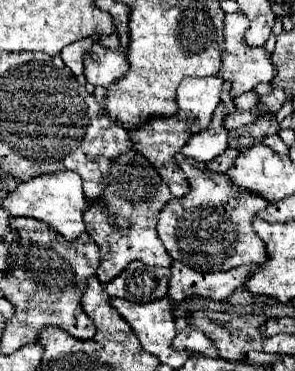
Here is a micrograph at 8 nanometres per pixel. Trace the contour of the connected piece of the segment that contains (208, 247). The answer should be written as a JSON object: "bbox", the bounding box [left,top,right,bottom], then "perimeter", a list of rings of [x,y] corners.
{"bbox":[157,155,271,273],"perimeter":[[[179,155],[177,163],[183,167],[193,191],[181,199],[171,199],[161,211],[157,233],[169,255],[201,273],[229,271],[247,263],[265,263],[267,247],[253,231],[253,221],[271,201],[253,191],[237,191],[227,173],[213,173],[201,161]]]}

